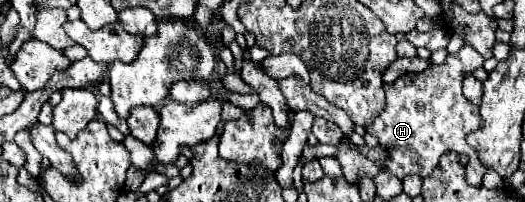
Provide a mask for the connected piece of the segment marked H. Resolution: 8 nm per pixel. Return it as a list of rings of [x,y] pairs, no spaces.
[[[464,45],[458,53],[450,53],[442,65],[430,65],[422,73],[404,73],[394,83],[384,85],[386,89],[386,107],[378,115],[378,119],[368,127],[368,133],[378,137],[380,145],[386,149],[388,159],[384,163],[370,161],[360,151],[354,151],[346,145],[338,145],[336,159],[342,165],[344,177],[350,183],[358,183],[362,173],[370,177],[378,171],[390,171],[398,179],[406,175],[422,175],[428,177],[438,165],[440,157],[448,151],[460,151],[470,157],[470,165],[466,167],[466,179],[470,185],[482,185],[482,177],[486,173],[486,165],[478,159],[474,147],[466,143],[466,135],[480,127],[478,105],[470,103],[462,95],[462,79],[466,73],[484,65],[484,57],[470,45]]]

